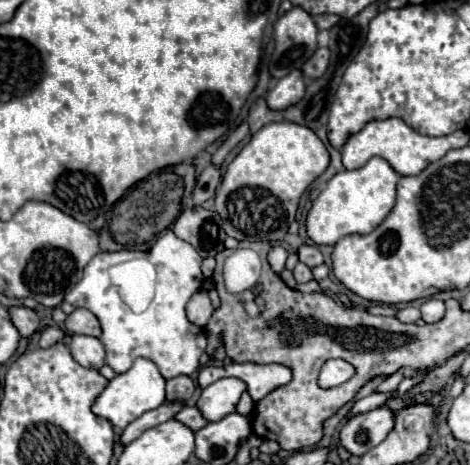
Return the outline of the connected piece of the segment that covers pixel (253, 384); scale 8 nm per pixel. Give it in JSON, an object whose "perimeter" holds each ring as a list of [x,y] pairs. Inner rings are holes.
{"perimeter":[[[229,363],[219,367],[203,367],[197,375],[197,381],[201,387],[211,385],[213,381],[221,377],[239,377],[247,383],[247,391],[253,397],[255,405],[259,399],[263,399],[267,393],[275,391],[277,387],[283,387],[291,381],[291,369],[283,367],[279,363],[271,365],[257,365],[257,363]]]}

